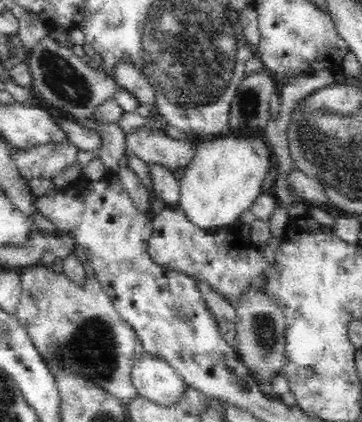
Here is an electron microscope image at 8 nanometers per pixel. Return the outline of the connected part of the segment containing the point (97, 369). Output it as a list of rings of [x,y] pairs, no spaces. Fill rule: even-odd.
[[[42,264],[18,271],[20,302],[16,319],[30,334],[34,346],[49,362],[52,371],[60,364],[85,371],[94,381],[114,394],[124,405],[137,396],[131,382],[127,379],[127,368],[133,360],[143,353],[134,329],[113,309],[106,295],[101,291],[95,277],[86,279],[84,286],[74,285],[64,273],[56,274],[50,267]]]

